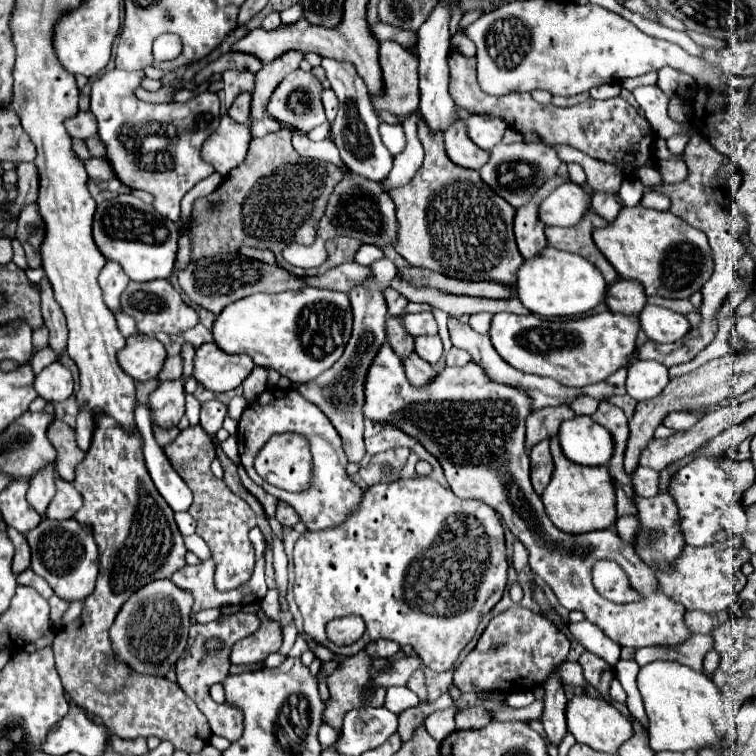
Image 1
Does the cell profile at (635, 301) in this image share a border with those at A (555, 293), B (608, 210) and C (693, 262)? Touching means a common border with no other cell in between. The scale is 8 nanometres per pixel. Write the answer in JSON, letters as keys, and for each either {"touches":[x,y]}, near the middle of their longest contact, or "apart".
{"A":{"touches":[605,294]},"B":"apart","C":{"touches":[635,280]}}

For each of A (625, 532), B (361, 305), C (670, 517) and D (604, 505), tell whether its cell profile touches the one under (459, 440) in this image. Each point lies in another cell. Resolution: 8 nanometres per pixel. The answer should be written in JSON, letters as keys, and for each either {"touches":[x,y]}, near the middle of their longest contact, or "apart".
{"A":{"touches":[621,537]},"B":{"touches":[365,380]},"C":{"touches":[639,555]},"D":{"touches":[562,530]}}

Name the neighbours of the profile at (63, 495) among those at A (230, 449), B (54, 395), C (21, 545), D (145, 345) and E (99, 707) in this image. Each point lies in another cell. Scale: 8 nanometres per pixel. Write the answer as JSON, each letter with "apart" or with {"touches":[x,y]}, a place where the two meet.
{"A":"apart","B":"apart","C":"apart","D":"apart","E":{"touches":[81,496]}}

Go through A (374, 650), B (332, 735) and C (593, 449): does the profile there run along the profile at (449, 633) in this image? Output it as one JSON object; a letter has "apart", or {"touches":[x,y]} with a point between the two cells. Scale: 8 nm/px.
{"A":{"touches":[383,639]},"B":"apart","C":"apart"}

